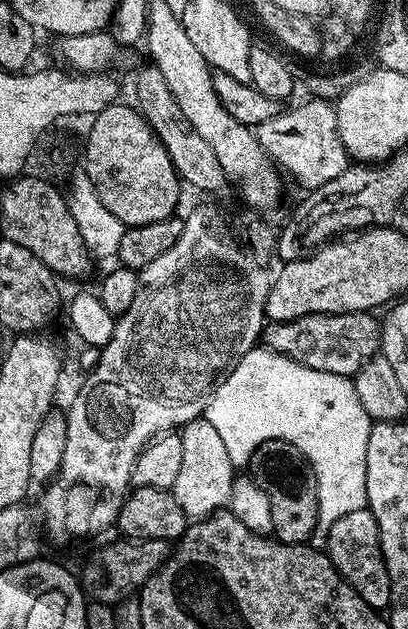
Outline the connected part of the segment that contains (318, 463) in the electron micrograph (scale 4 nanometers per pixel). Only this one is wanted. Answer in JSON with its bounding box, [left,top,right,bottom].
[204,347,372,530]

